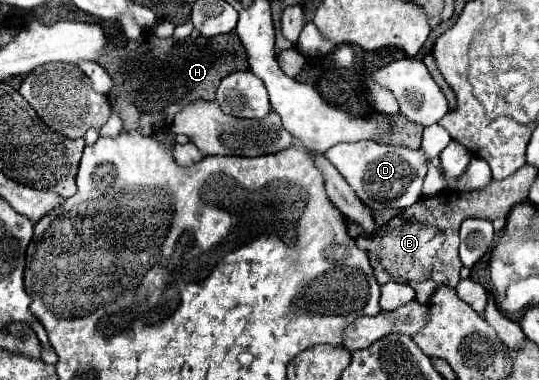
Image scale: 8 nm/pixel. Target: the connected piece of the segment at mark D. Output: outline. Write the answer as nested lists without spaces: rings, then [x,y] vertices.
[[[375,141],[339,143],[331,147],[325,157],[347,179],[359,199],[371,209],[407,209],[421,199],[421,185],[427,173],[425,153],[421,149],[407,149],[395,145],[381,145]]]

